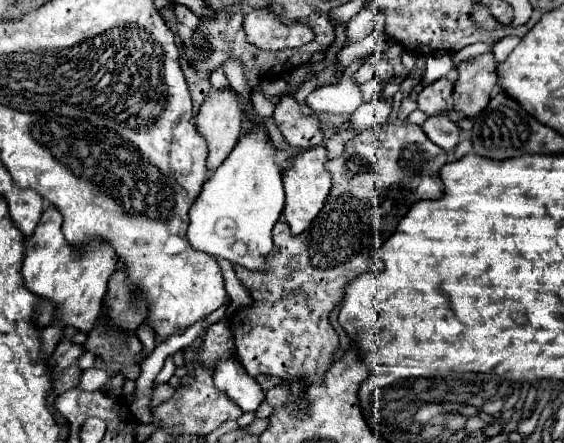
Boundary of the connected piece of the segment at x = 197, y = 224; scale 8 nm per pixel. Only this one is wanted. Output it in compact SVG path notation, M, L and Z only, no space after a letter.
M255 130L239 140L189 208L187 240L195 250L215 258L227 258L249 270L265 268L265 254L273 248L271 230L285 204L281 168L275 164L273 154L275 146L267 140L265 130Z

